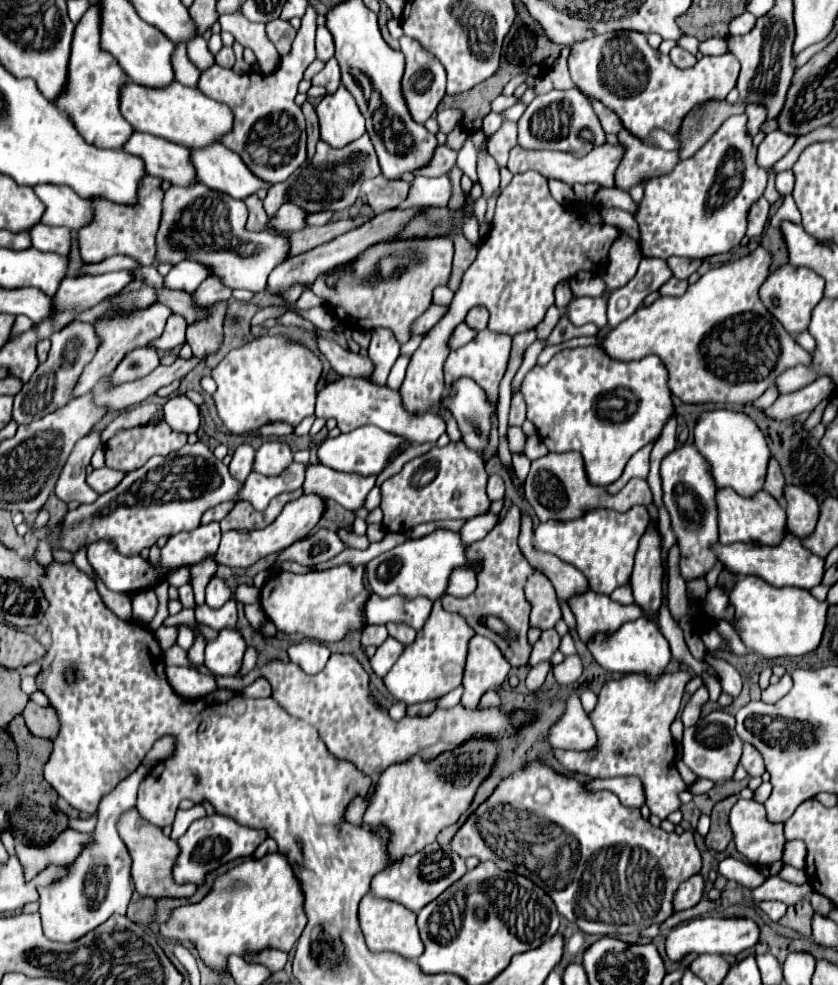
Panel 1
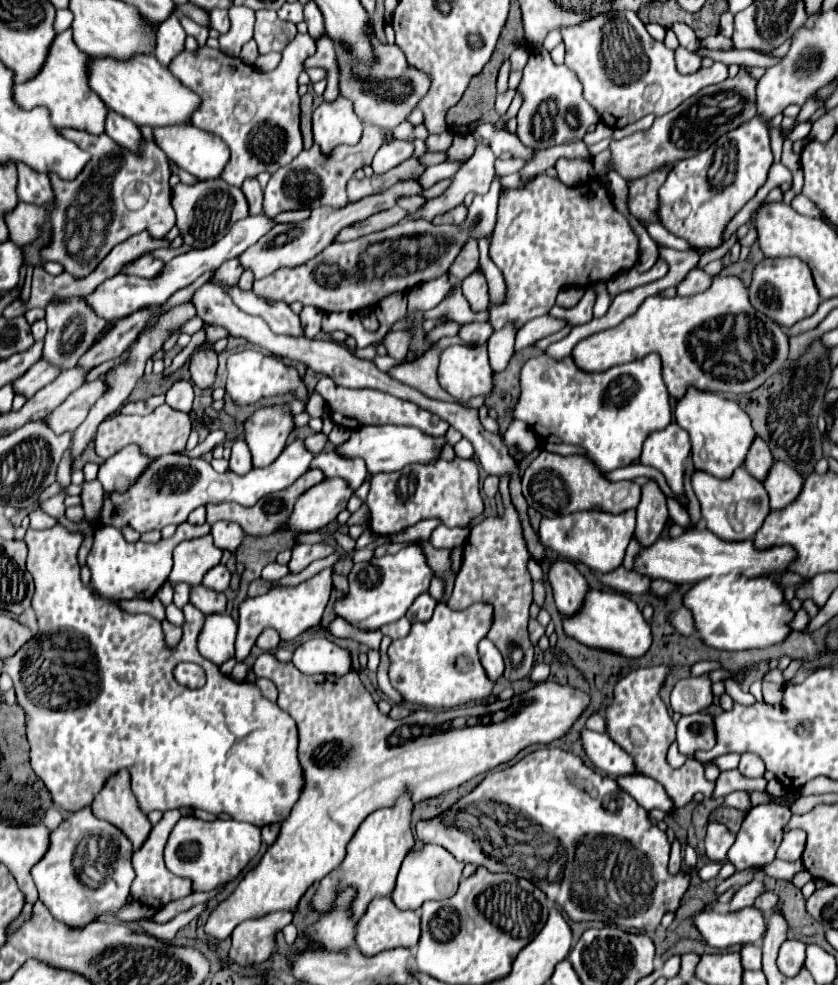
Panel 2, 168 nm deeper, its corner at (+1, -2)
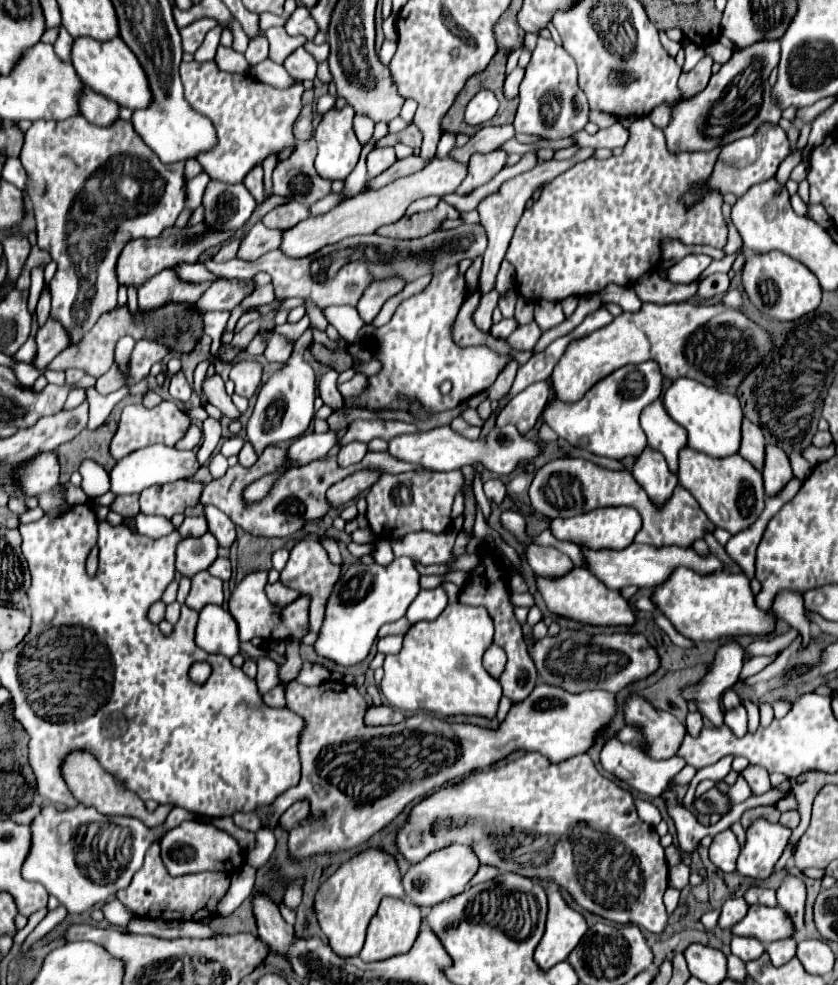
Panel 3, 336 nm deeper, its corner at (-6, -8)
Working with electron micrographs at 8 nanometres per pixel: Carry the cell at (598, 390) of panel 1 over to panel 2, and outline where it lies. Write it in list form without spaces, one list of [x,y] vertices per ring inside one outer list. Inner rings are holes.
[[[647,354],[641,360],[613,366],[601,374],[581,372],[571,360],[571,356],[563,358],[561,362],[555,362],[547,356],[531,358],[521,370],[521,396],[513,416],[517,420],[523,420],[543,442],[551,442],[551,444],[567,442],[567,444],[583,446],[591,462],[601,472],[623,468],[639,458],[643,440],[653,430],[661,430],[671,422],[669,392],[661,378],[661,358],[659,354]]]

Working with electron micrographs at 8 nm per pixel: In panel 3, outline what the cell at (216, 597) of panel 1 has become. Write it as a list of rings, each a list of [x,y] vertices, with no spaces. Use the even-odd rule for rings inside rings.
[[[218,558],[218,562],[214,562],[214,566],[210,566],[208,570],[212,576],[220,578],[220,580],[230,580],[230,560],[228,558]]]

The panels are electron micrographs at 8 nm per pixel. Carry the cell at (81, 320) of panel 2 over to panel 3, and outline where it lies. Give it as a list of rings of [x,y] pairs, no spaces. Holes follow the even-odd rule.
[[[84,116],[78,118],[68,118],[66,122],[34,122],[32,128],[26,132],[26,140],[20,152],[20,162],[24,164],[26,172],[30,174],[30,190],[26,192],[28,198],[34,204],[34,216],[36,216],[36,234],[38,234],[38,246],[46,252],[50,252],[52,260],[58,264],[58,272],[50,282],[50,292],[52,292],[52,310],[50,316],[60,322],[66,332],[70,334],[70,344],[78,344],[84,334],[88,334],[94,324],[100,320],[102,314],[108,314],[110,310],[116,308],[116,292],[118,292],[118,282],[116,282],[116,260],[122,248],[134,240],[134,238],[154,238],[162,234],[166,228],[176,224],[176,218],[184,210],[184,198],[186,198],[186,182],[184,182],[184,162],[178,164],[162,164],[160,158],[138,138],[132,122],[118,122],[118,126],[110,126],[110,130],[102,130],[100,126],[90,124]]]

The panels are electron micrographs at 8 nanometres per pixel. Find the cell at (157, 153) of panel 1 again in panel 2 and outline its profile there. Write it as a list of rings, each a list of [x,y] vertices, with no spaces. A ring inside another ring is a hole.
[[[117,112],[107,114],[105,120],[105,134],[109,134],[117,144],[129,148],[129,150],[137,150],[139,142],[141,142],[141,132],[135,124],[131,124],[131,120],[127,120],[125,116],[119,116]]]

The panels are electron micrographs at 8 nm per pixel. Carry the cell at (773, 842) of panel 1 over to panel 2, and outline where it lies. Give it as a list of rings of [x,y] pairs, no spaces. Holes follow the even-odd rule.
[[[731,792],[729,796],[725,796],[723,806],[739,808],[739,810],[743,810],[743,812],[749,812],[749,810],[751,810],[751,804],[749,804],[749,796],[747,796],[747,792]]]

